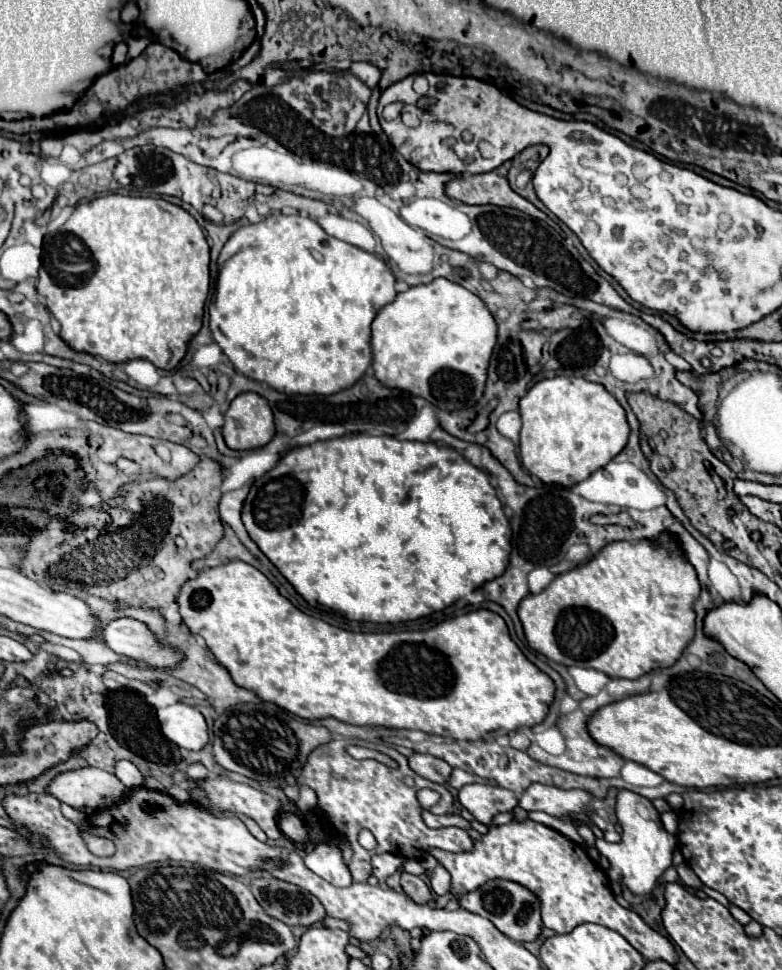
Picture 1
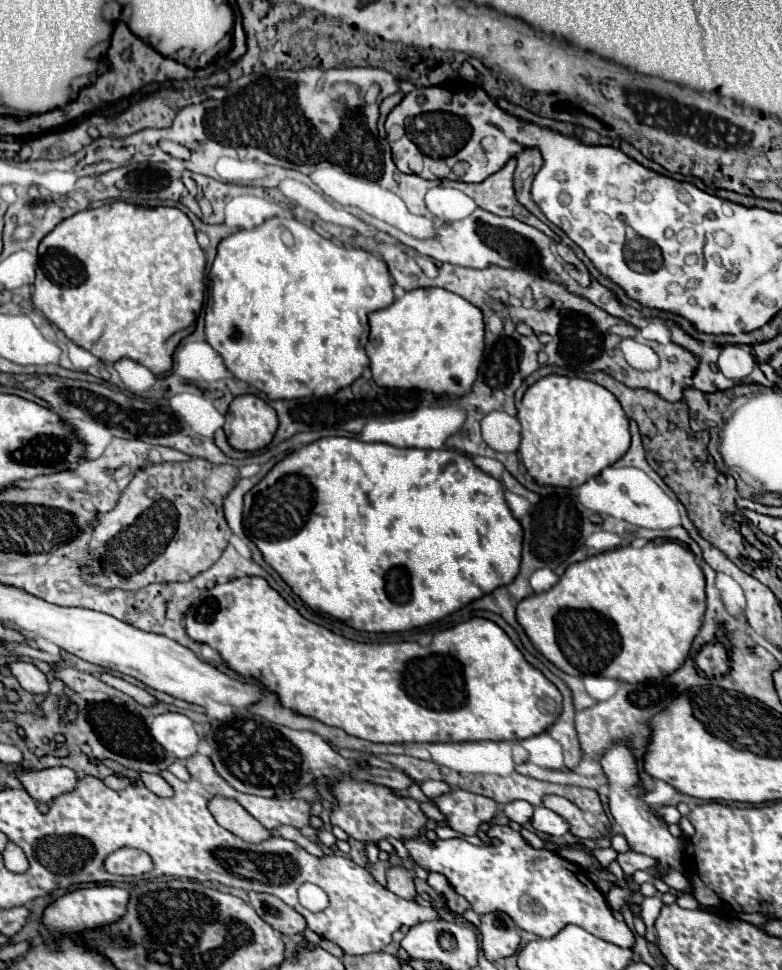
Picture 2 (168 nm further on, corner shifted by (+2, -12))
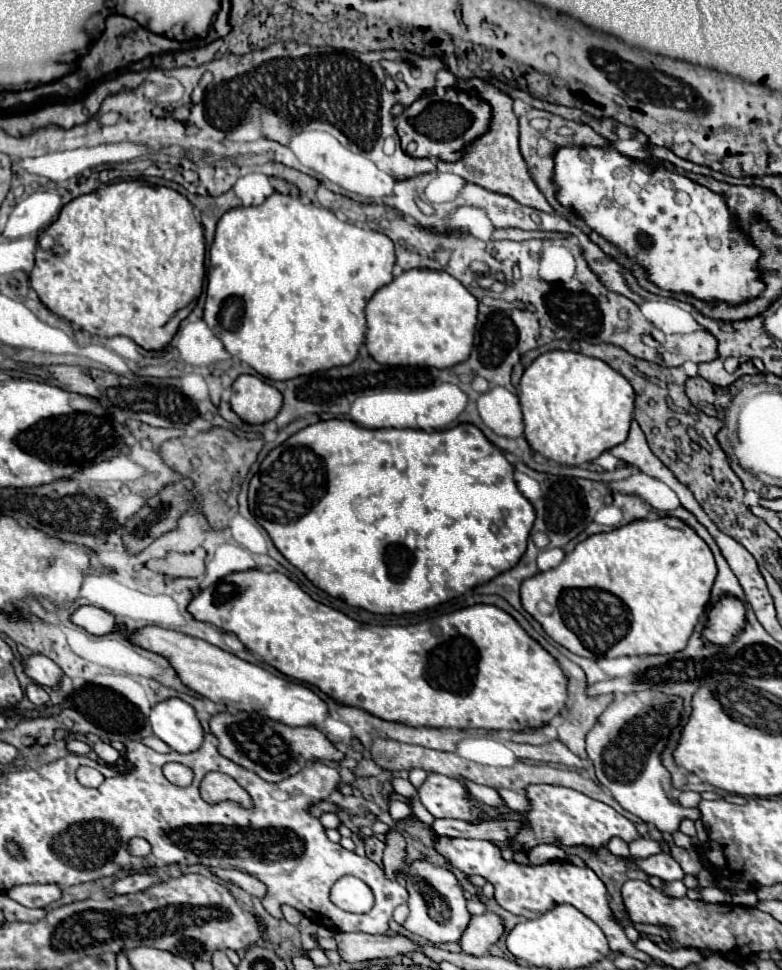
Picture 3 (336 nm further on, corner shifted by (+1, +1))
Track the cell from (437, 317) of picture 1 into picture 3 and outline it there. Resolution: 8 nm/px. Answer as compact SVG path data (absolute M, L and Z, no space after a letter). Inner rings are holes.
M410 269L378 289L366 305L366 347L374 361L394 367L448 369L464 363L474 347L478 299L446 271Z

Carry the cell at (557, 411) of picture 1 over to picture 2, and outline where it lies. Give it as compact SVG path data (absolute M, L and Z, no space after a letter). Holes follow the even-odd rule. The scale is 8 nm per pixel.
M551 374L537 380L527 388L517 418L523 426L519 456L543 486L579 488L629 450L629 420L619 400L585 378Z

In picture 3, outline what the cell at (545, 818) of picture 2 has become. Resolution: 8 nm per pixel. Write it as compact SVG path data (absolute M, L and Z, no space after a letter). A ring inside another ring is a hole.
M500 789L498 793L502 795L502 799L506 801L506 805L510 809L522 811L522 813L530 811L530 799L526 797L526 793L516 793L516 791L510 791L510 789Z

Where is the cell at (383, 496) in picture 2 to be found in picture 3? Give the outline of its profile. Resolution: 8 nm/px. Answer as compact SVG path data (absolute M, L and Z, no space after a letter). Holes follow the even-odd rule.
M344 419L318 421L298 431L266 455L266 459L260 465L260 471L250 481L248 507L256 523L266 529L276 549L296 569L300 569L318 589L322 589L330 597L346 601L352 607L360 607L378 615L404 615L436 607L512 569L526 551L528 533L534 523L534 507L518 491L514 483L514 467L506 461L504 453L484 437L484 433L478 427L466 423L456 425L452 429L426 433L414 429L364 429Z

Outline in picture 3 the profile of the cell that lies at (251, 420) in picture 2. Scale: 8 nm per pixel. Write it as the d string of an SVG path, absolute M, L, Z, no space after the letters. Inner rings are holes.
M240 375L232 385L230 407L244 423L262 425L278 415L282 395L276 387L254 375Z

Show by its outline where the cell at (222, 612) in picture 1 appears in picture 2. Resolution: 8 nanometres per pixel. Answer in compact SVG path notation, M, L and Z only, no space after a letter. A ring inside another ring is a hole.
M245 576L245 578L229 580L227 584L217 584L211 590L207 590L207 594L197 598L185 616L185 628L187 628L189 638L193 638L195 642L203 642L203 644L209 644L211 648L219 650L219 654L223 656L223 660L227 662L227 666L231 670L235 670L237 674L241 674L245 678L255 678L267 690L277 692L281 704L285 708L291 708L291 710L305 714L305 716L313 716L327 726L341 728L347 734L369 740L369 742L467 742L467 740L471 740L471 742L477 742L477 740L513 740L515 742L515 740L525 740L525 738L531 738L531 736L537 736L537 734L549 730L551 724L561 714L561 692L555 688L555 684L551 680L547 680L541 670L537 670L535 666L531 666L525 660L525 656L519 652L519 648L513 644L513 640L495 622L485 620L485 618L471 618L471 620L461 622L449 630L437 632L429 646L419 646L417 642L363 644L363 642L355 642L355 640L339 636L339 634L333 634L331 630L303 618L293 606L287 604L287 600L277 590L273 590L267 584L265 578Z

